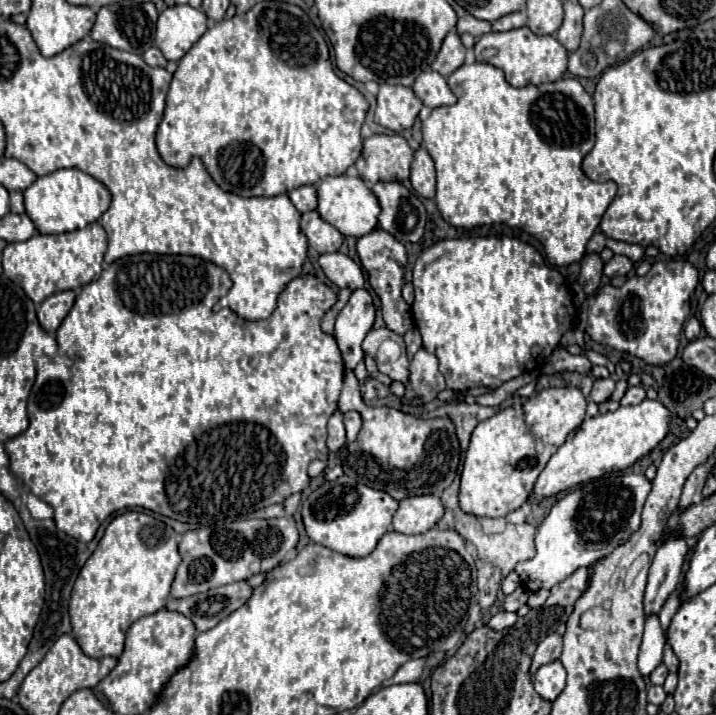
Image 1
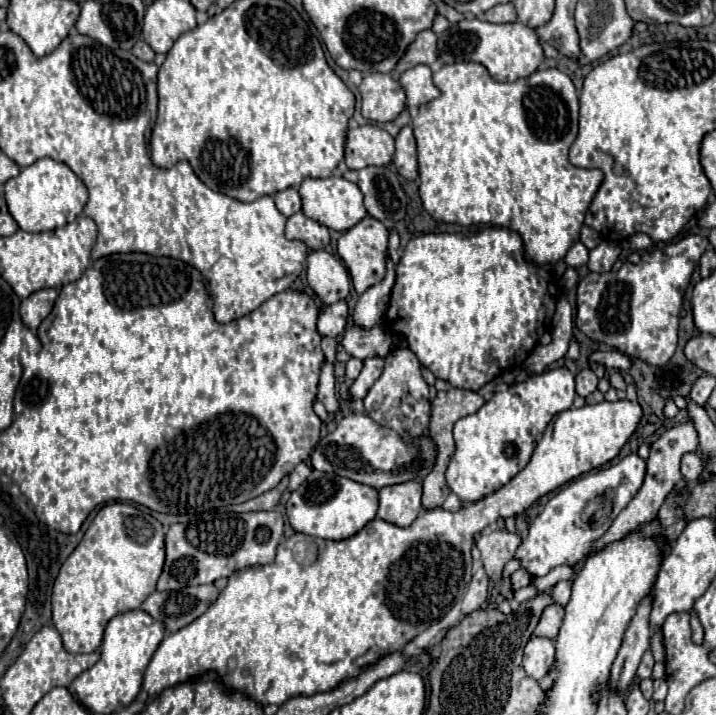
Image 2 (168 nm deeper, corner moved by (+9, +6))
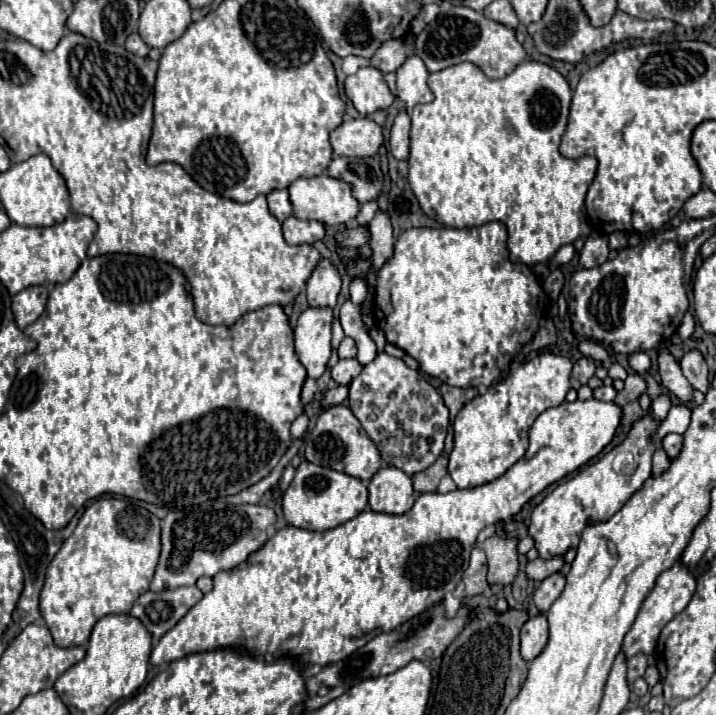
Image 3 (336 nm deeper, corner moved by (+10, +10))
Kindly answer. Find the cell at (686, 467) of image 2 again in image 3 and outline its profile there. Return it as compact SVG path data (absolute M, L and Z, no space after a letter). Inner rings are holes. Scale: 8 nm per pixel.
M666 434L662 438L662 448L670 458L676 458L682 448L682 436L680 434Z

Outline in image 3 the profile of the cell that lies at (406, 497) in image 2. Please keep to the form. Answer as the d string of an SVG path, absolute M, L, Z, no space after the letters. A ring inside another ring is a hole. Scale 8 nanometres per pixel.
M382 466L368 482L368 506L374 512L404 514L414 500L412 478L394 466Z

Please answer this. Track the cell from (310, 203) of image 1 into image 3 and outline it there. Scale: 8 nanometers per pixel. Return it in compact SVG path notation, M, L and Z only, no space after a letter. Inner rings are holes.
M274 190L266 196L268 200L268 210L274 218L284 222L284 218L292 216L292 204L288 200L288 190Z

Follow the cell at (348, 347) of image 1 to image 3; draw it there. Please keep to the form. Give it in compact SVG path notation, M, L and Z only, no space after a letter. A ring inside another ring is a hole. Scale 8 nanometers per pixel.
M308 308L300 314L294 328L296 356L308 376L318 380L330 360L330 336L334 314L330 308Z

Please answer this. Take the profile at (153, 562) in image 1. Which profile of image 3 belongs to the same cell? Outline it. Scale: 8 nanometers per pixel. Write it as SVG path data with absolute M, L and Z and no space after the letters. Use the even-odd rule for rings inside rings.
M100 498L92 502L72 536L62 544L46 570L44 586L40 592L40 614L52 632L56 646L86 646L94 624L108 614L128 614L140 594L144 594L152 582L156 562L160 558L160 520L146 508L124 498Z

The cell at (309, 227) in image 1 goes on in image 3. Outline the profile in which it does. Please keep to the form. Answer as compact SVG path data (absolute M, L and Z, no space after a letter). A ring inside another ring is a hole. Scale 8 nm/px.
M290 216L282 222L282 232L288 244L314 244L316 240L324 238L324 224L318 220L300 220Z

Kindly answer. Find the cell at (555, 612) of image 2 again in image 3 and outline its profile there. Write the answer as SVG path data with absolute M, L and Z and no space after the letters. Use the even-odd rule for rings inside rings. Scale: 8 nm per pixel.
M560 572L550 574L548 578L544 578L540 582L540 586L534 592L534 604L536 604L538 612L542 612L542 614L548 612L548 608L552 606L552 602L562 594L564 584L566 584L566 578Z

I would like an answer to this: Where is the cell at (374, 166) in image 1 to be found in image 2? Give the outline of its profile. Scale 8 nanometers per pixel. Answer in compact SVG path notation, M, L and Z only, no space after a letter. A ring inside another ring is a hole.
M367 124L347 132L345 164L351 170L365 166L389 166L395 154L395 138L379 126Z

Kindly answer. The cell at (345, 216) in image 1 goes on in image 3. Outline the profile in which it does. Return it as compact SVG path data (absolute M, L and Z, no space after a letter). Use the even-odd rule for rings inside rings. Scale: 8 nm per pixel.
M320 174L314 178L298 178L288 186L290 202L294 208L294 216L300 220L318 220L322 224L330 226L340 226L340 224L350 224L354 222L360 204L352 196L352 190L346 182L330 178L328 174Z

